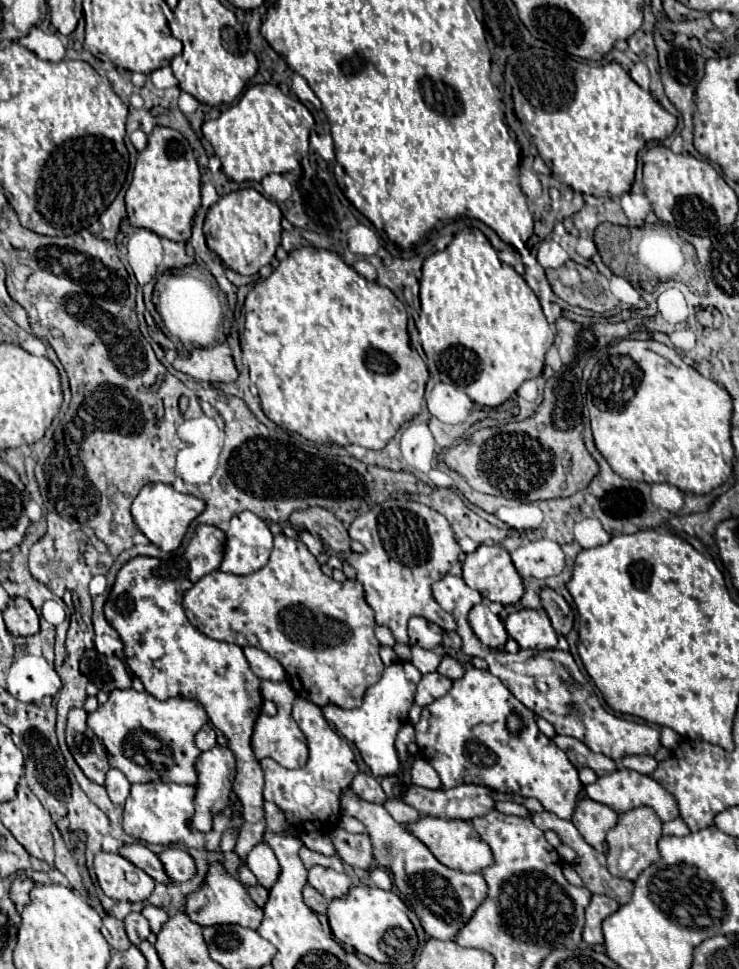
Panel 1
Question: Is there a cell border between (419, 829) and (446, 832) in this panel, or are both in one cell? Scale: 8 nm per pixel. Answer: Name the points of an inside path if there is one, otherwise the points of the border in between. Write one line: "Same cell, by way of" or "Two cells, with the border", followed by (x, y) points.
Same cell, by way of (432, 826)

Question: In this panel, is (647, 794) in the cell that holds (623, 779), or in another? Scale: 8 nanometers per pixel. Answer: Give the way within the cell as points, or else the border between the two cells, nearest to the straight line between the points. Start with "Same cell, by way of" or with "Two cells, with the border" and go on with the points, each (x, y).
Same cell, by way of (634, 792)

